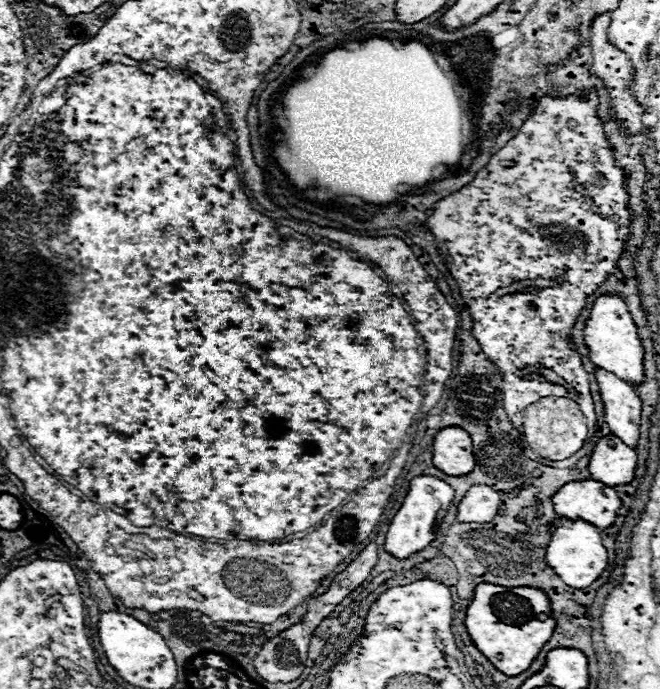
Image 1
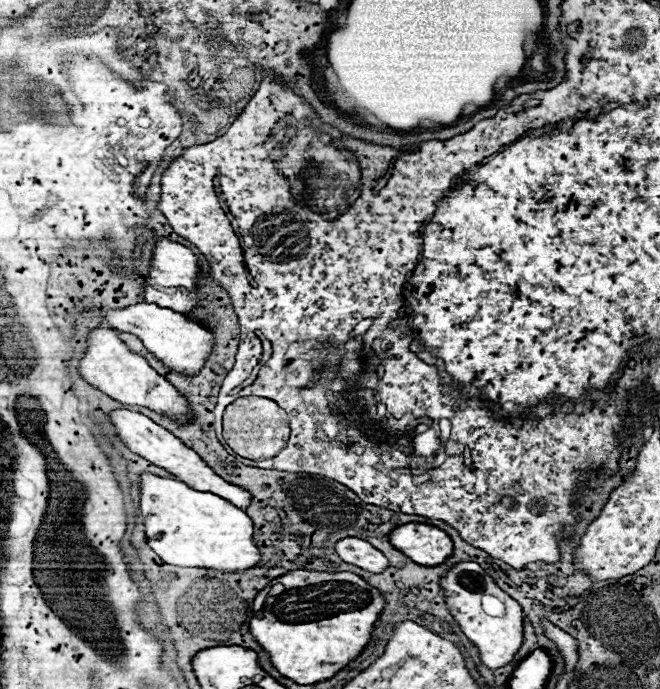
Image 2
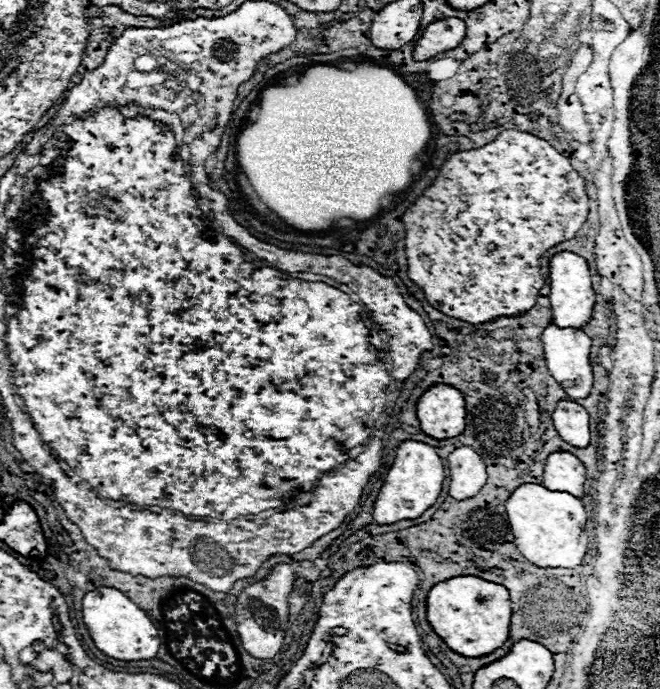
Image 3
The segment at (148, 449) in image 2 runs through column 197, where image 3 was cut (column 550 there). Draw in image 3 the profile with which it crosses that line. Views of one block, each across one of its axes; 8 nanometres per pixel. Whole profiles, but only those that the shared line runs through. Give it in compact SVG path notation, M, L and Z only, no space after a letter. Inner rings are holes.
M552 452L544 466L544 486L548 490L568 490L578 498L584 496L586 468L572 452Z

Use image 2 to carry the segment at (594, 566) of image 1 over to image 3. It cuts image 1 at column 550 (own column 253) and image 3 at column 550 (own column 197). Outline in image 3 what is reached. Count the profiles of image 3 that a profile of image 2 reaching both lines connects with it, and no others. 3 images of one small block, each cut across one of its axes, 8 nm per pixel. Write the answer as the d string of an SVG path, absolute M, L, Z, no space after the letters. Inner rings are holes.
M520 484L506 500L506 514L514 544L520 554L538 568L574 568L582 562L588 546L584 532L586 510L580 498L568 492L552 492L542 484Z

